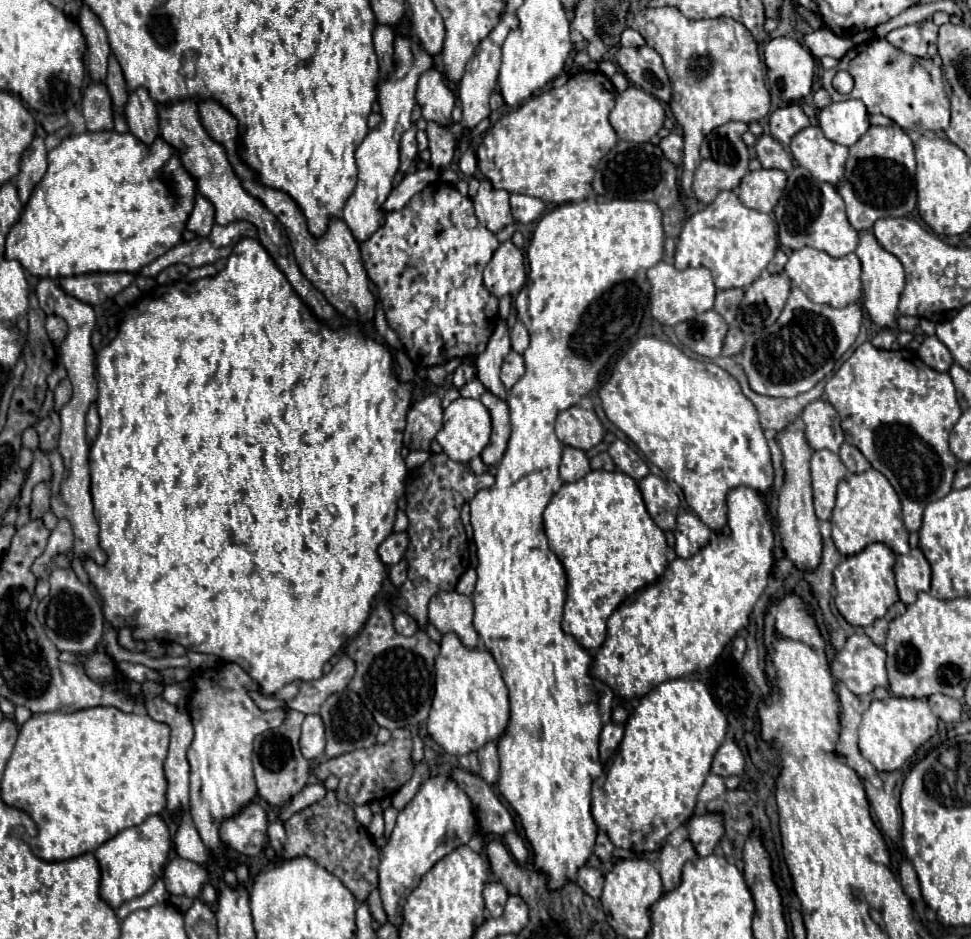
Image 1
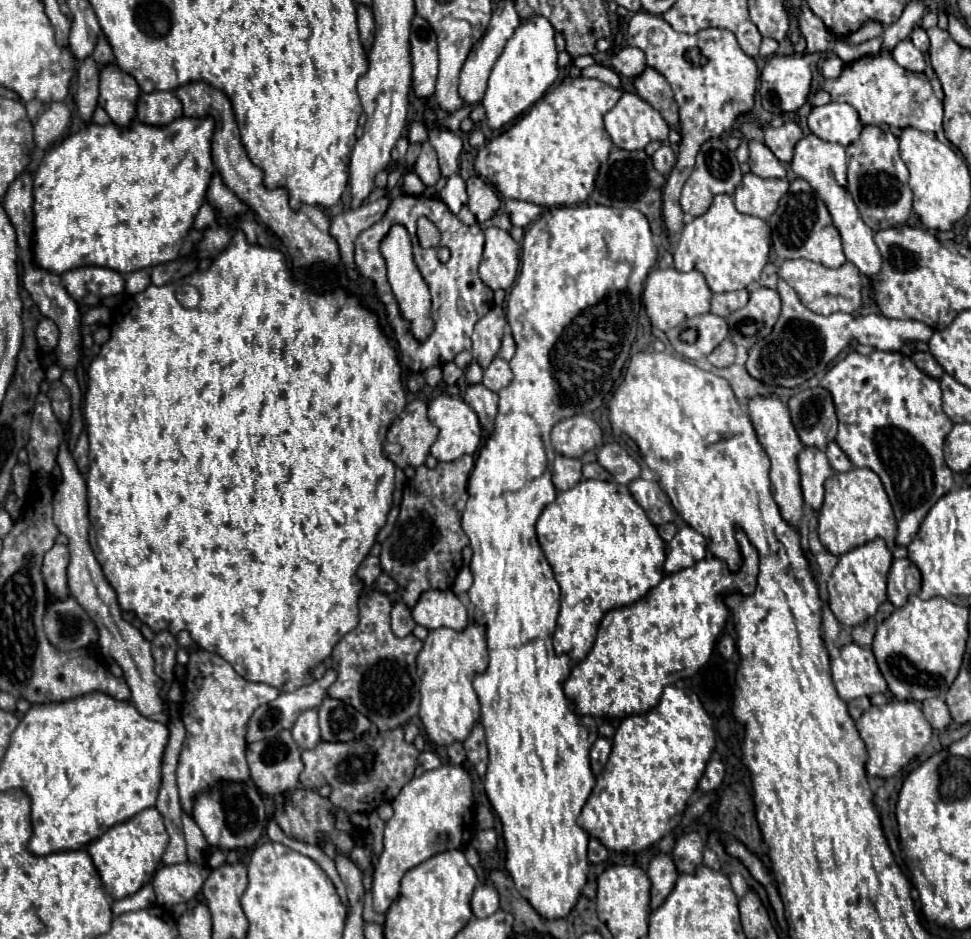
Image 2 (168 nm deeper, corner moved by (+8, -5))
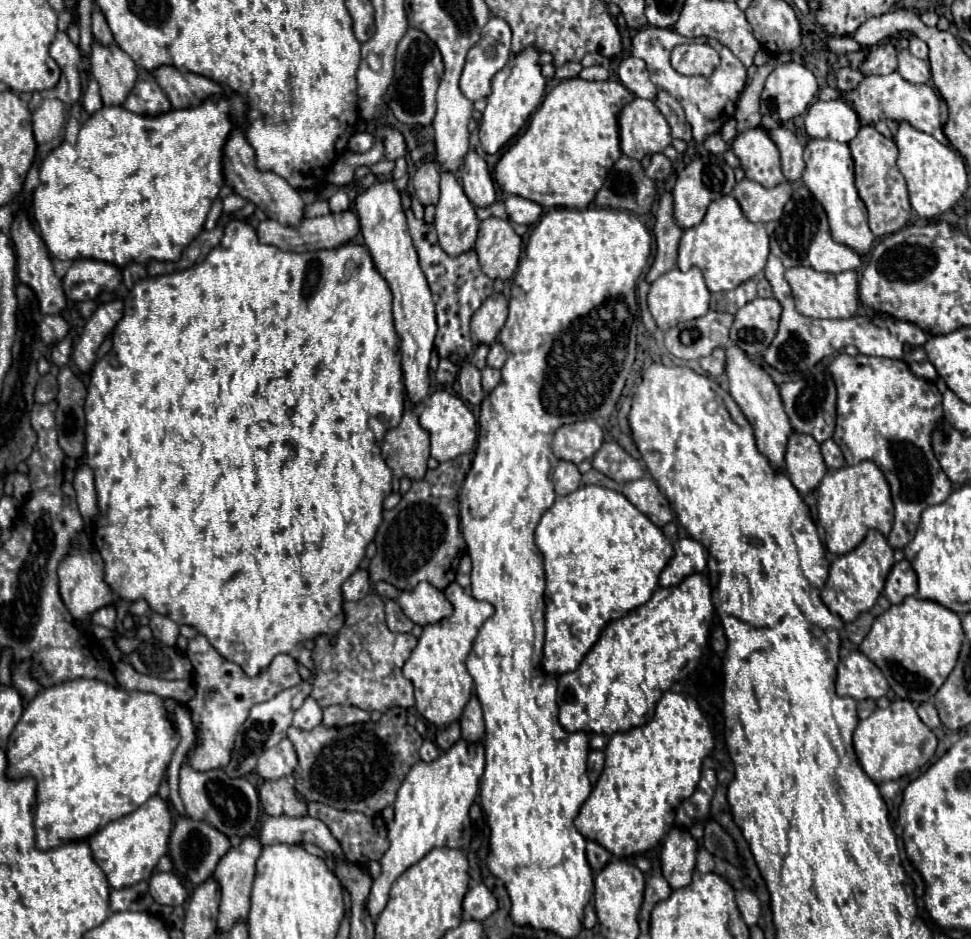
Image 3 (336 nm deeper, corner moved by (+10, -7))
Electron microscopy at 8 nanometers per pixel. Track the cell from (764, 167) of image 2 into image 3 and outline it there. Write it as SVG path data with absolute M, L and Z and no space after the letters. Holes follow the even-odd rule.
M753 127L739 133L733 139L731 149L739 157L747 179L761 183L763 187L775 187L785 181L781 173L779 149L765 127Z

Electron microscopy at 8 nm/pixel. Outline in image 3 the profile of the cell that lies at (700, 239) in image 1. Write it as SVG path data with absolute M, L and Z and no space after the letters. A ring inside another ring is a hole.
M725 195L709 205L699 225L683 231L677 267L681 271L699 267L709 291L731 291L743 281L761 275L767 263L767 255L769 255L769 237L765 233L765 225L751 223L741 213L737 199L733 195Z

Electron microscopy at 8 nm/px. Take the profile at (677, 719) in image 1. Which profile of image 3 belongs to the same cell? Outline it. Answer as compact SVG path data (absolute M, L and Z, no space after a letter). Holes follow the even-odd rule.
M667 691L657 703L655 717L643 725L625 733L615 733L605 749L605 769L591 791L589 799L579 811L574 825L585 837L603 845L615 857L629 857L649 851L659 839L673 827L677 805L691 797L697 789L701 763L713 749L713 735L707 719L695 699Z

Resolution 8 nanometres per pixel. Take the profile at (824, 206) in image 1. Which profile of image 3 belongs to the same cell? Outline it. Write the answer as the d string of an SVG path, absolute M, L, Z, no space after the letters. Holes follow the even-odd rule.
M807 187L795 189L791 201L785 205L783 217L767 223L767 233L771 239L771 253L779 257L787 269L805 265L805 267L813 267L815 271L841 273L841 271L857 269L861 265L861 257L851 247L833 241L827 215L821 203L811 195Z

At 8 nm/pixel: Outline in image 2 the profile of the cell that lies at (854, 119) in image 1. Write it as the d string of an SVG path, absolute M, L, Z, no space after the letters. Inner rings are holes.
M827 103L823 107L811 109L809 129L823 141L847 147L859 139L863 123L849 103Z

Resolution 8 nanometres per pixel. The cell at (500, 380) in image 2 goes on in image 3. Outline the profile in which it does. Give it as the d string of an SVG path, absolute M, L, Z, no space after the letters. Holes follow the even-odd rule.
M485 367L483 371L483 391L485 393L491 393L495 387L497 387L497 383L501 381L501 373L499 373L499 369L489 369L489 367Z

